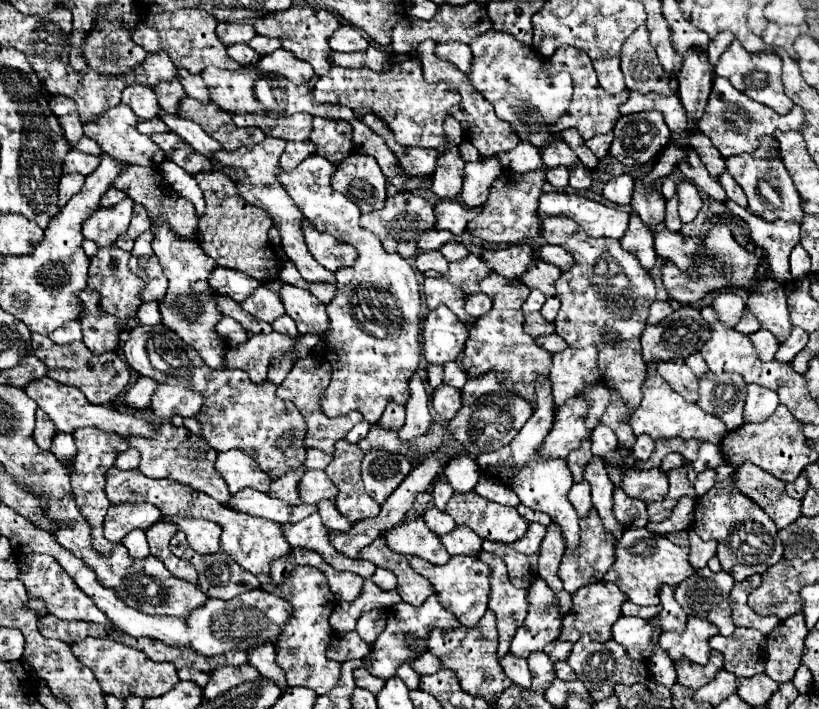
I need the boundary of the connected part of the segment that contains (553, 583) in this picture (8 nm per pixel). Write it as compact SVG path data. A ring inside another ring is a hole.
M550 524L542 540L542 546L540 546L540 554L538 554L540 556L538 558L538 578L542 578L550 586L554 596L558 598L560 616L566 616L572 610L572 596L562 590L562 580L558 578L558 568L560 568L564 550L566 548L560 536L560 528Z

